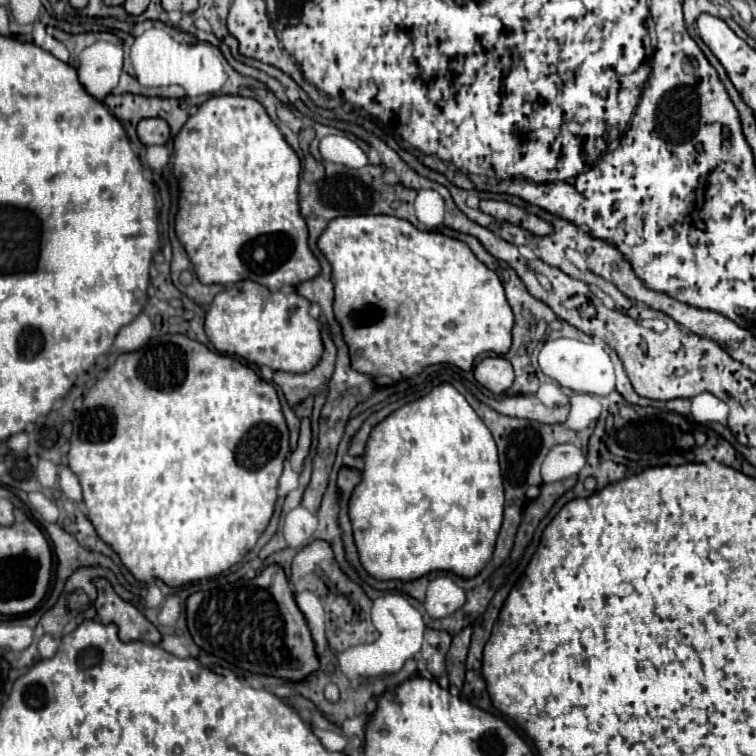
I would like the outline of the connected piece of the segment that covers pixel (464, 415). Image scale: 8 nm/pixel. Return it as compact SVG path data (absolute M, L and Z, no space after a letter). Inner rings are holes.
M441 384L441 386L433 388L427 396L423 396L415 402L409 402L409 404L401 406L399 410L395 410L393 414L389 414L383 422L379 422L373 428L367 448L365 448L365 454L363 454L363 460L365 460L365 470L363 470L363 478L361 478L359 486L353 492L353 498L349 504L349 516L351 516L353 536L355 536L361 564L373 578L377 578L377 580L417 580L417 578L421 578L429 572L437 572L437 570L453 572L461 578L473 578L487 566L487 562L493 556L497 534L499 534L499 528L503 522L503 508L505 508L503 478L501 478L497 446L493 442L493 436L489 434L487 426L481 422L481 418L475 414L475 410L469 406L469 402L465 400L465 396L461 392L457 392L451 384Z

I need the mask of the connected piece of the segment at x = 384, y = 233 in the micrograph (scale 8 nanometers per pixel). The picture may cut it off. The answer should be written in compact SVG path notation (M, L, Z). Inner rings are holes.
M339 216L333 222L329 222L327 230L321 234L319 248L333 266L333 284L335 284L333 312L335 312L335 318L341 322L343 338L349 344L353 370L369 374L369 376L389 376L391 380L403 380L403 378L411 378L411 376L423 372L431 364L451 364L461 370L471 370L471 364L483 352L493 352L497 356L503 356L509 352L511 330L513 330L513 312L505 298L503 282L495 274L495 270L487 268L483 262L477 260L477 256L465 242L461 242L457 238L449 238L439 232L419 230L409 220L401 220L395 216Z

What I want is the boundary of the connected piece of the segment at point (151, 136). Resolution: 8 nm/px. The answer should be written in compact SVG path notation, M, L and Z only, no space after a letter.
M145 118L137 126L137 134L145 146L167 144L171 140L169 124L163 118Z

